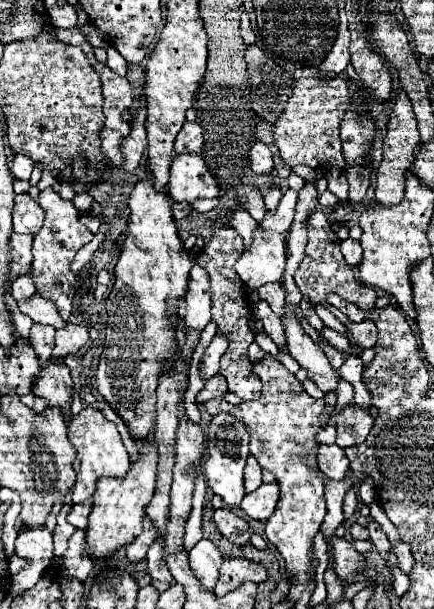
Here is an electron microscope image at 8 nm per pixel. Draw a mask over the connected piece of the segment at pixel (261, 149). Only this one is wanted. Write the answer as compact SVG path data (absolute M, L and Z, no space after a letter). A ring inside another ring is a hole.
M256 143L256 145L250 149L250 167L252 167L254 173L258 173L258 175L268 175L268 173L272 173L274 166L274 159L272 159L272 153L270 153L268 145Z

